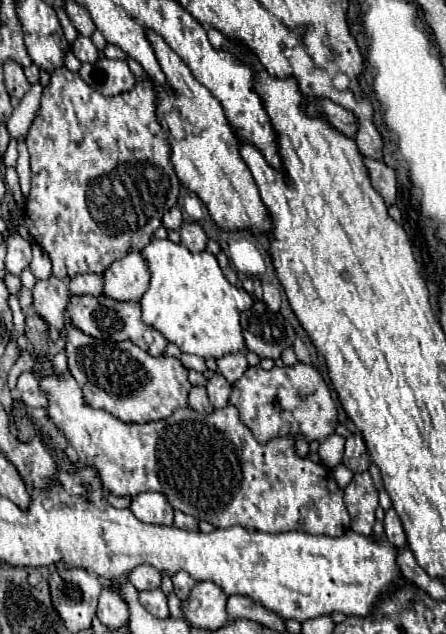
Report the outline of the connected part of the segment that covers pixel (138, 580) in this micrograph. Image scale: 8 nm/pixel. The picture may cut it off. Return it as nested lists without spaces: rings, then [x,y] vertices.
[[[139,565],[135,567],[127,579],[137,587],[137,591],[145,591],[145,589],[151,589],[151,587],[159,587],[161,585],[161,573],[153,567],[153,565]]]

